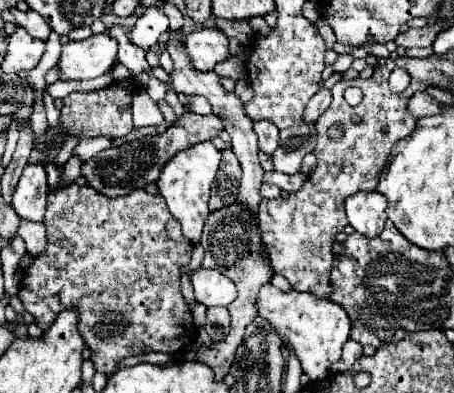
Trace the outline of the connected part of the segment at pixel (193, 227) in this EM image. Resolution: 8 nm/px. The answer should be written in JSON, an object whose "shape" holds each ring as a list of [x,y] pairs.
{"shape":[[[211,141],[202,142],[172,156],[162,168],[160,178],[156,180],[158,194],[166,200],[168,210],[182,224],[182,232],[192,244],[200,244],[200,234],[206,216],[210,214],[208,198],[210,198],[210,186],[218,172],[218,164],[220,164],[220,150],[216,150],[216,146]]]}

